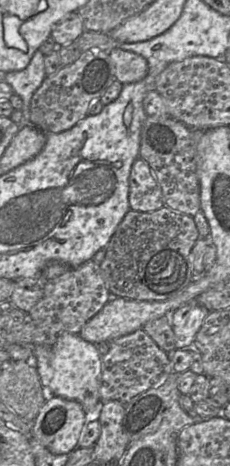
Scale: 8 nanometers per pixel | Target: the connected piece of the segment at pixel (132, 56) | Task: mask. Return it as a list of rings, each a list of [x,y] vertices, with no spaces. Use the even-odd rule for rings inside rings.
[[[114,48],[109,51],[109,56],[114,66],[114,75],[118,82],[123,85],[128,83],[135,83],[143,80],[148,73],[147,60],[134,52],[122,50],[120,48]]]

